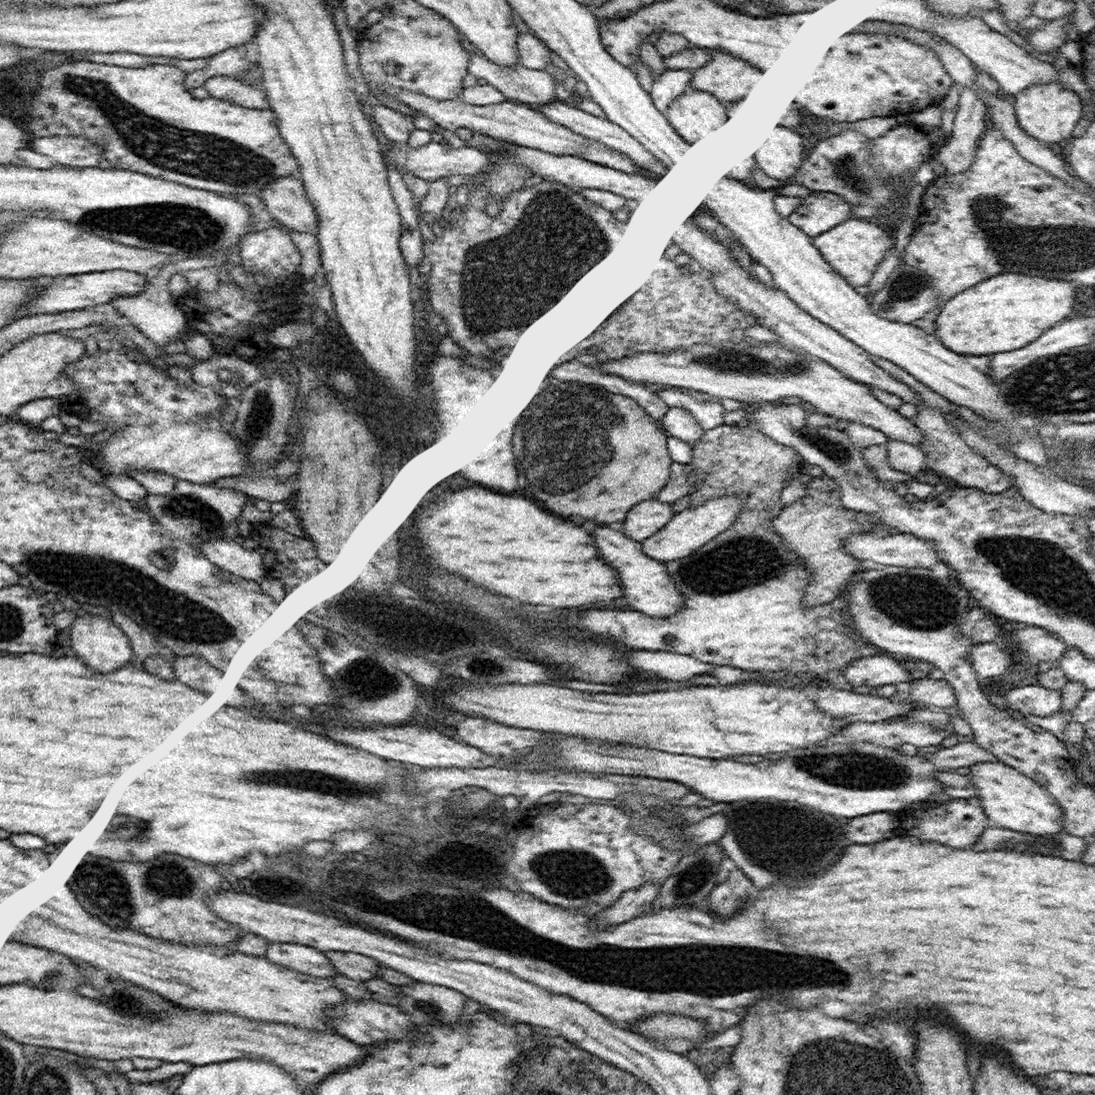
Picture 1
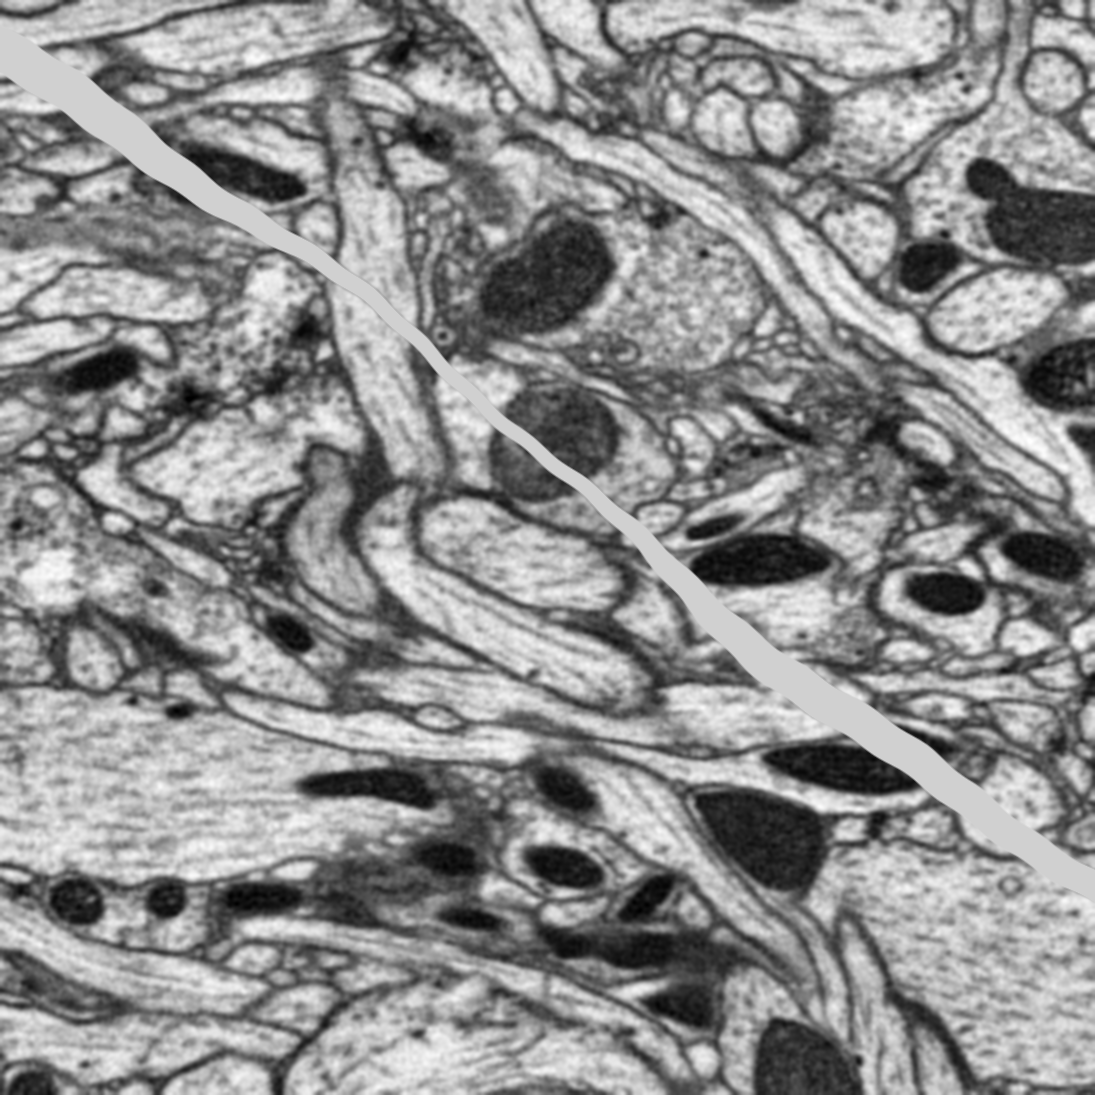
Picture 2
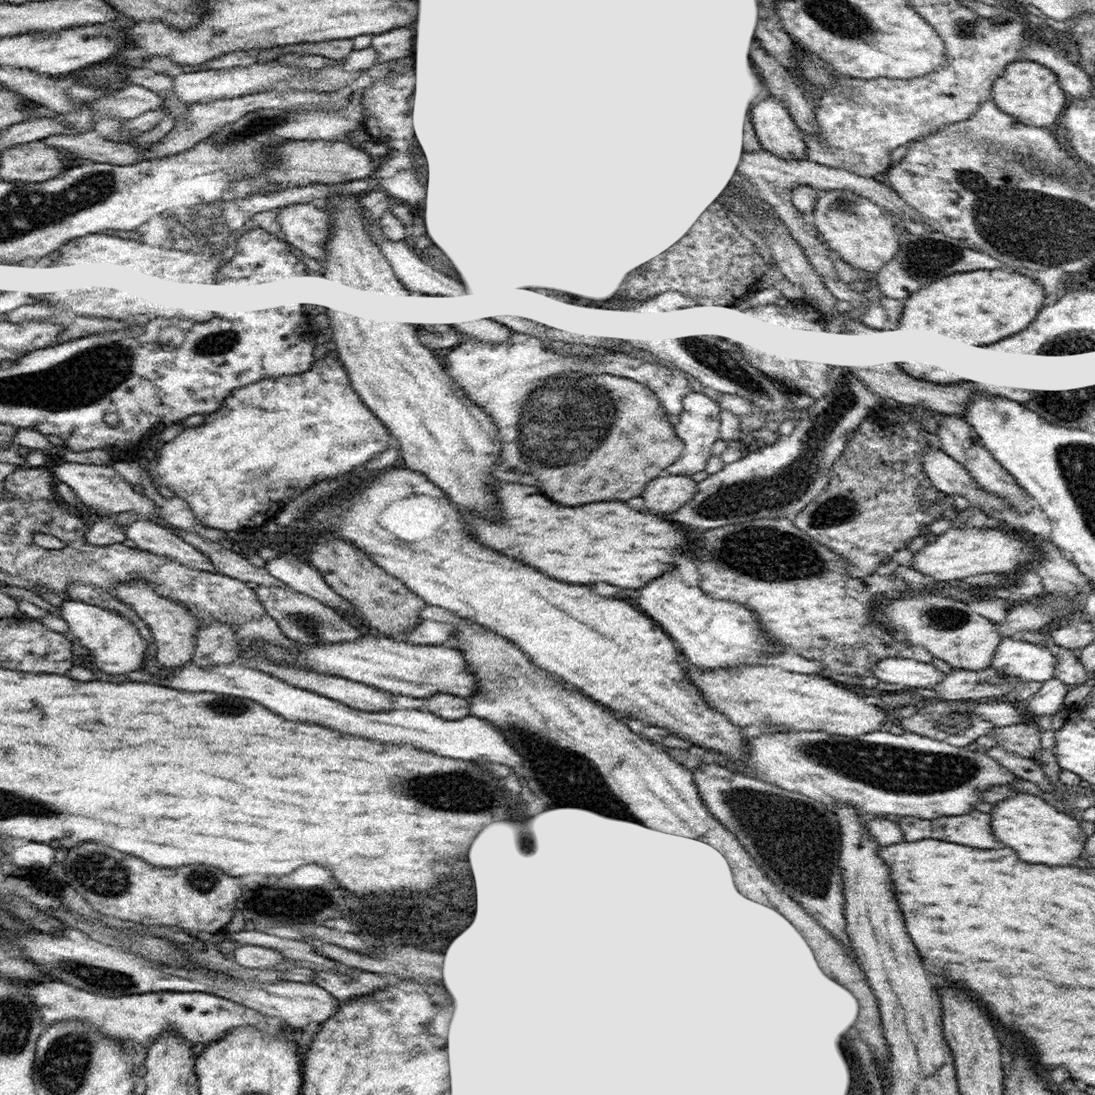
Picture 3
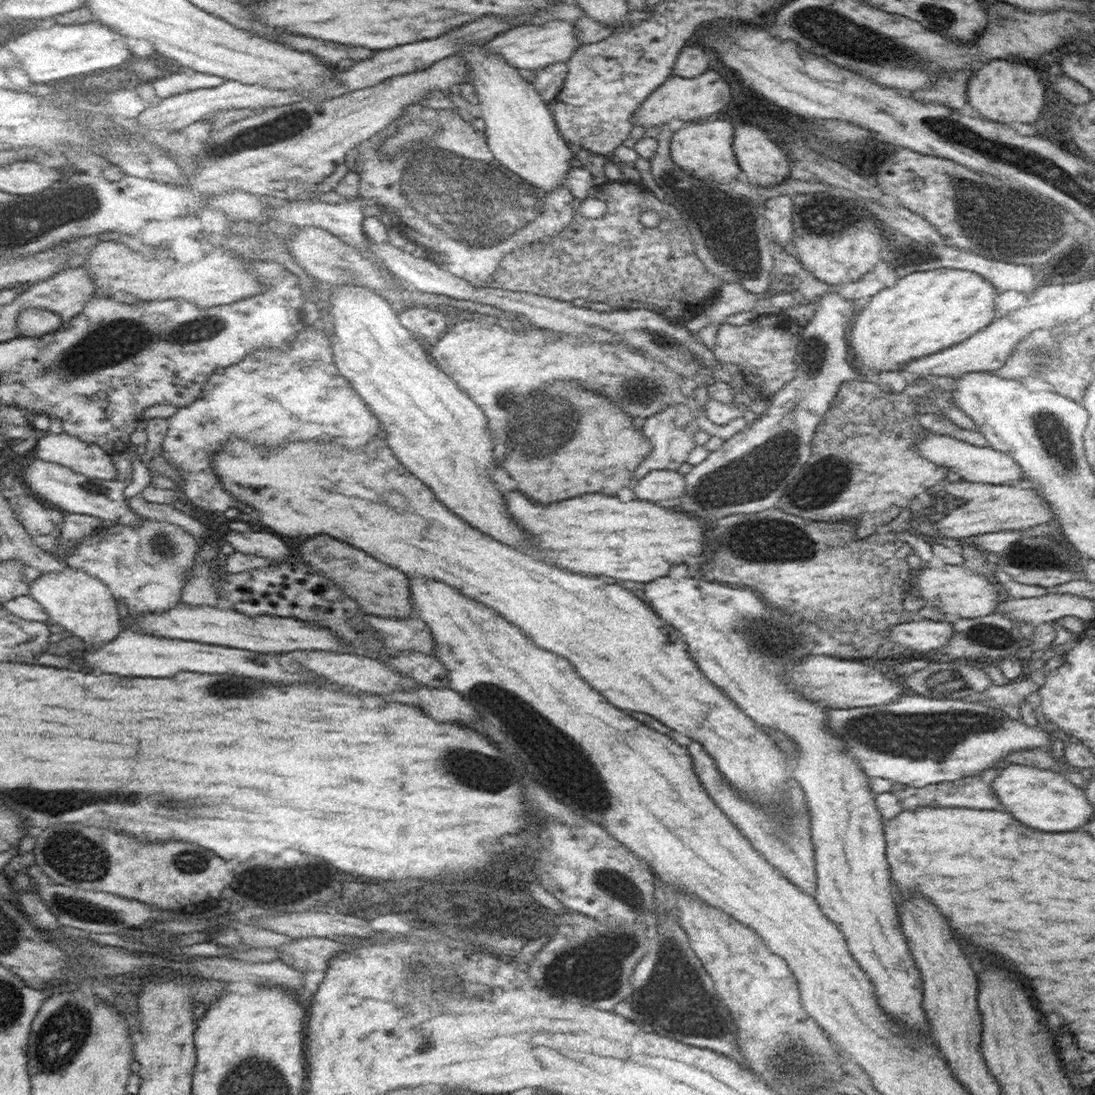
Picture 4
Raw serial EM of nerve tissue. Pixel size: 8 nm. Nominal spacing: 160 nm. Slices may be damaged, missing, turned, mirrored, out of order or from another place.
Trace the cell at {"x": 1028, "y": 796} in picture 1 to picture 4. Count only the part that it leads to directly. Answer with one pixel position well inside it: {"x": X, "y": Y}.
{"x": 1046, "y": 800}

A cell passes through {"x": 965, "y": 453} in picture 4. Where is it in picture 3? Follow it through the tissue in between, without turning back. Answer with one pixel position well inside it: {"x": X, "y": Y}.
{"x": 946, "y": 472}

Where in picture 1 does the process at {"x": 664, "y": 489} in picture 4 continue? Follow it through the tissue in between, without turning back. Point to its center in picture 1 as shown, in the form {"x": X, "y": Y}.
{"x": 648, "y": 518}

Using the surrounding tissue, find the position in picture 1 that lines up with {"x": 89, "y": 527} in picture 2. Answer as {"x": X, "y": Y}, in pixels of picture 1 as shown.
{"x": 87, "y": 486}

